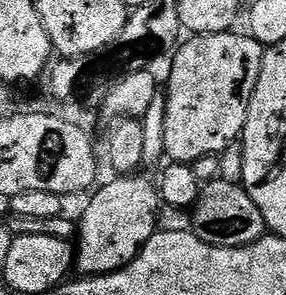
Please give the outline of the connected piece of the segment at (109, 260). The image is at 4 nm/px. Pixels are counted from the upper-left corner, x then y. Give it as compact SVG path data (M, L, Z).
M142 174L111 179L89 197L91 200L82 212L82 224L80 220L76 228L76 268L82 276L119 272L135 260L158 227L160 197L155 181L145 180Z

